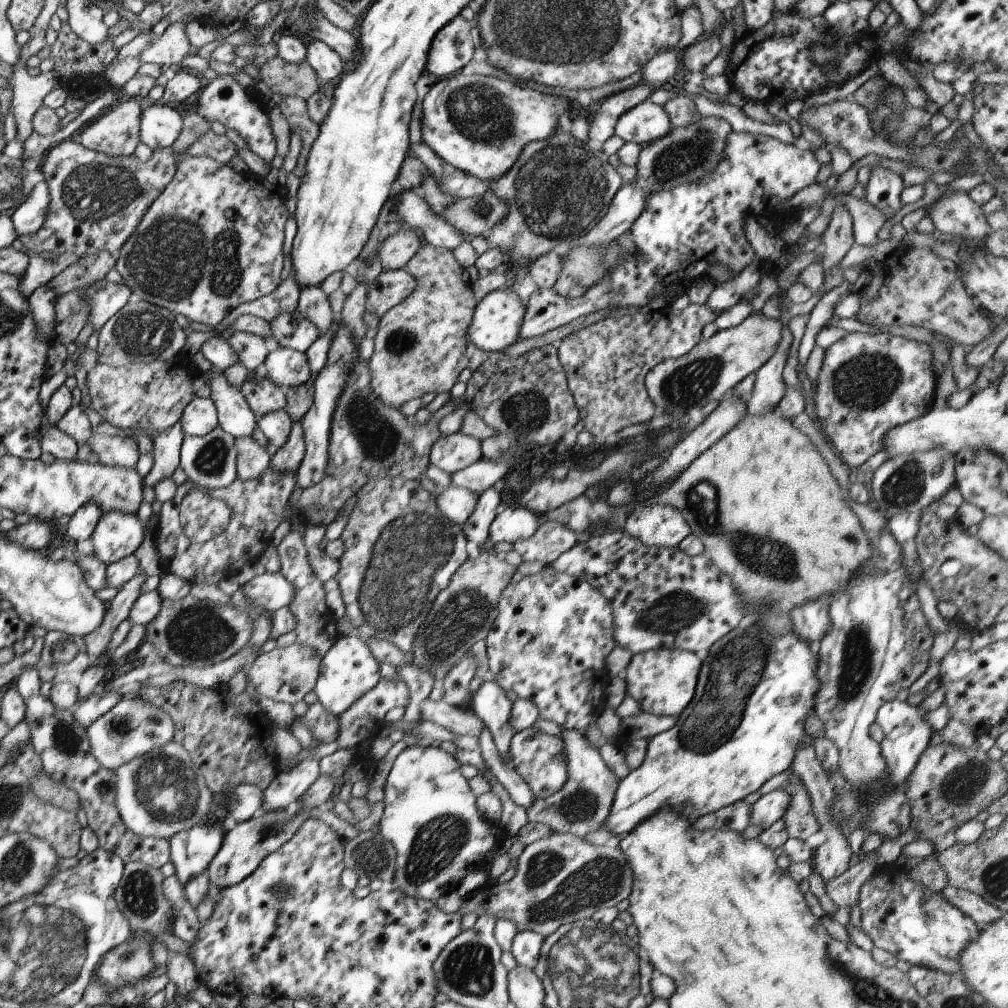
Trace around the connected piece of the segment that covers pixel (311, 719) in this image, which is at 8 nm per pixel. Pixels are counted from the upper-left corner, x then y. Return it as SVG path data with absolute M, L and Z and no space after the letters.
M314 690L303 696L303 702L307 706L303 716L293 717L293 721L299 720L299 724L303 728L311 730L312 740L320 743L330 743L336 740L338 733L338 724L335 716L331 716L331 712L327 712L321 704L319 704Z

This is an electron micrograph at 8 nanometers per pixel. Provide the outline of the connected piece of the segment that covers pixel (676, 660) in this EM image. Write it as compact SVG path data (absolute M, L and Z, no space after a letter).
M679 649L647 650L633 654L622 673L626 693L637 702L640 710L655 716L676 717L690 704L696 685L702 656Z

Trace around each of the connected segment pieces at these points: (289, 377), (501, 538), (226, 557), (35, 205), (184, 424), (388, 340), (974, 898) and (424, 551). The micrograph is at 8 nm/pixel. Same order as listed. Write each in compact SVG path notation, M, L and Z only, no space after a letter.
M289 347L275 348L264 360L266 376L283 390L307 382L310 372L305 353Z
M521 505L504 508L493 518L488 528L487 547L491 549L499 542L525 540L538 527L541 518Z
M267 466L267 470L255 480L235 479L227 488L206 490L211 497L222 500L230 510L227 528L201 544L192 543L178 524L178 508L181 499L192 490L199 489L193 482L186 480L176 486L175 496L162 502L156 522L157 538L163 544L162 570L172 570L183 577L190 585L215 584L221 578L237 574L243 564L251 563L260 556L270 543L271 532L285 517L285 504L295 487L294 474L279 474Z
M43 179L34 182L27 200L20 204L9 216L15 234L27 236L37 232L45 220L48 206L47 184Z
M204 394L194 396L183 408L178 423L184 436L200 437L218 426L216 408L213 401Z
M431 245L421 246L409 258L404 269L415 278L415 290L379 318L373 338L373 352L367 362L372 395L377 396L383 405L393 409L399 409L404 402L420 399L427 393L449 393L449 388L458 381L459 372L467 367L465 350L468 344L465 336L476 305L470 284L461 280L463 268L455 261L450 250Z
M948 884L943 888L941 896L944 896L951 906L955 906L971 918L980 930L985 930L993 920L1001 916L995 906L987 904L983 898L969 890L953 888Z
M402 477L395 478L372 478L367 481L367 484L363 484L359 490L355 493L355 506L347 518L347 522L343 531L340 534L341 542L343 543L343 554L339 556L337 560L338 568L335 572L335 582L338 584L341 600L344 604L344 615L349 618L349 622L353 626L357 633L357 636L367 643L370 640L387 641L391 642L393 646L396 646L408 661L412 660L413 638L415 638L415 632L417 628L423 624L425 616L429 614L431 605L435 597L443 588L447 586L449 578L456 568L459 568L463 562L467 560L466 540L463 536L461 526L447 520L439 510L437 510L437 504L435 504L436 492L428 492L422 488L417 481L405 480Z

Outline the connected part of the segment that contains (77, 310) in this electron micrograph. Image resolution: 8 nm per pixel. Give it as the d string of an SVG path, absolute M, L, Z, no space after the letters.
M72 290L54 299L53 334L57 343L63 345L73 342L79 330L87 321L87 300L83 300L81 292Z

